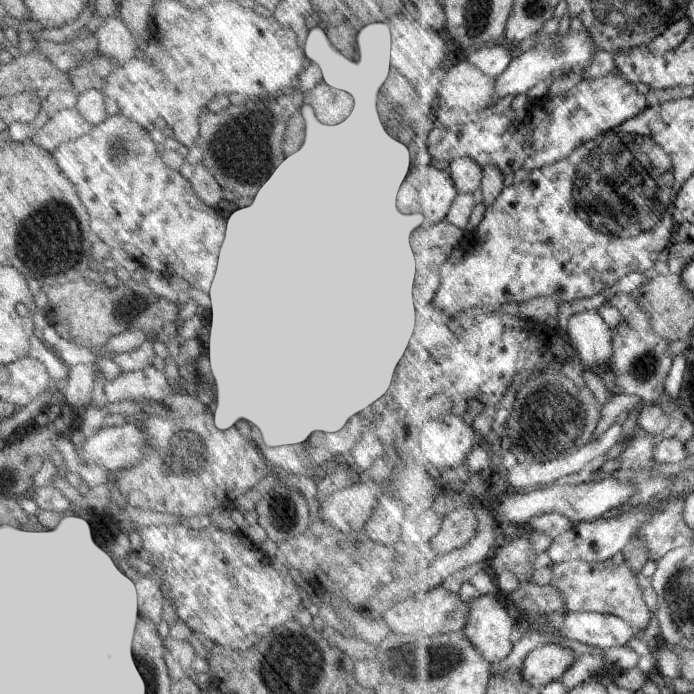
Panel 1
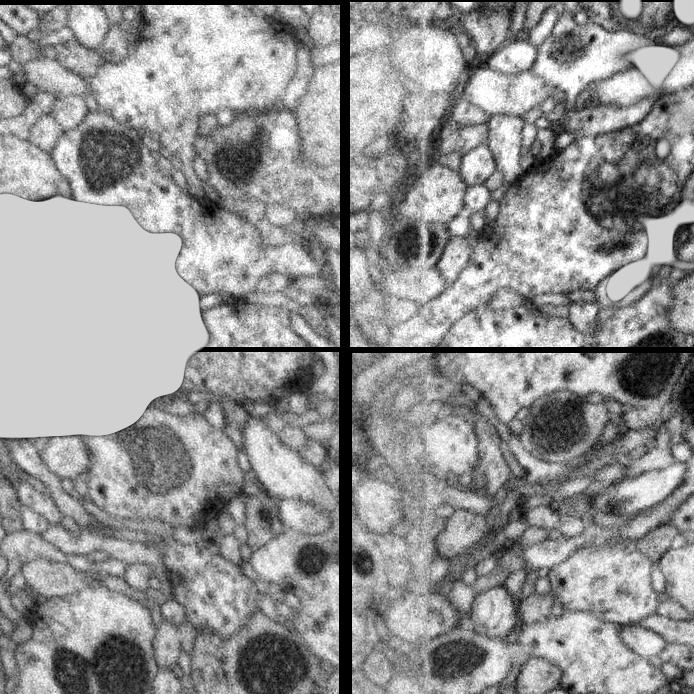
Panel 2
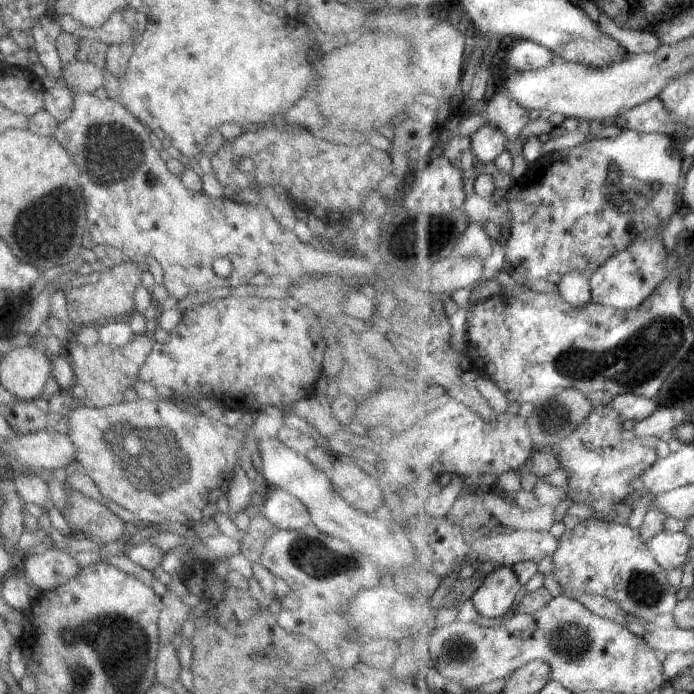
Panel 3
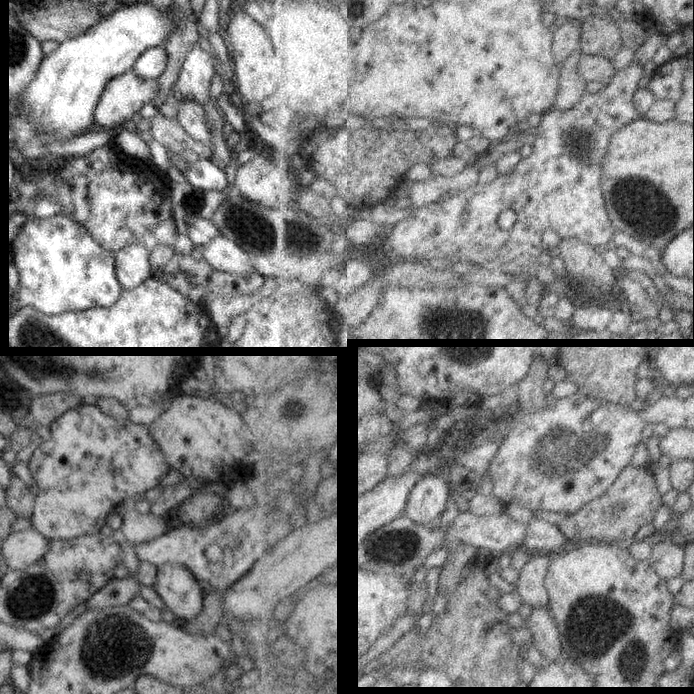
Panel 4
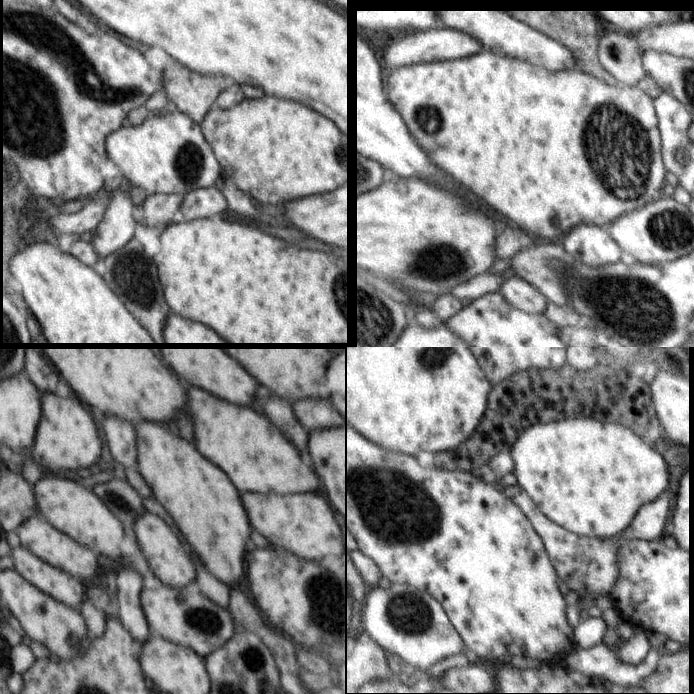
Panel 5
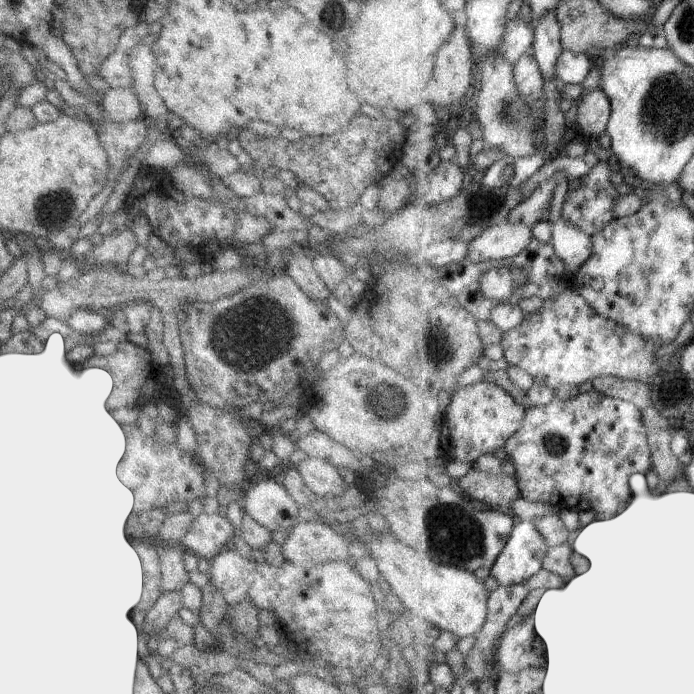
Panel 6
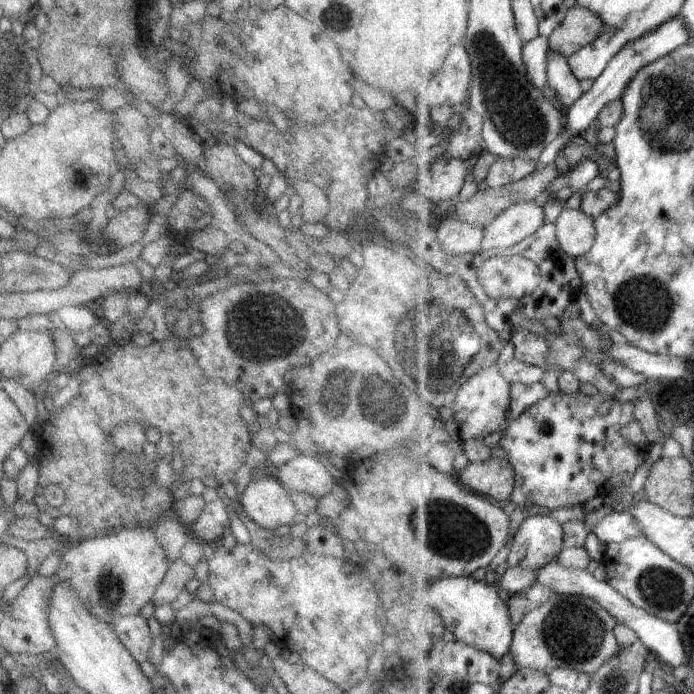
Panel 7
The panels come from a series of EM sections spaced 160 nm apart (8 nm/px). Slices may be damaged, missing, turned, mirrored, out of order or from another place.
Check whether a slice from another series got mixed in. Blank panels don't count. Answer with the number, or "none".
5

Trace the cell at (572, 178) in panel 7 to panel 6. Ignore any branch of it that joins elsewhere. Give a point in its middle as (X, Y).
(528, 212)

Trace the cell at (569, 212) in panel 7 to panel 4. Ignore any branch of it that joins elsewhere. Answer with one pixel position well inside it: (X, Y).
(131, 266)

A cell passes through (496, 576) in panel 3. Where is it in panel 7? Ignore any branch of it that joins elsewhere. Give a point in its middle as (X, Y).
(539, 539)

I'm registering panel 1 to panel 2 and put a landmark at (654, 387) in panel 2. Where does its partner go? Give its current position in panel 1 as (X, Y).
(649, 382)

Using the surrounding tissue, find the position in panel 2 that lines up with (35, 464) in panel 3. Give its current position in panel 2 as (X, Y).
(26, 469)

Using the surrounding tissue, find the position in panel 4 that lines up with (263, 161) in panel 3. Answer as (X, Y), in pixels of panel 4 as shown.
(428, 153)

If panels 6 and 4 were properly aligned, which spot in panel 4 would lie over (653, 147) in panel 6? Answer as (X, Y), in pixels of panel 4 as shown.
(48, 146)

